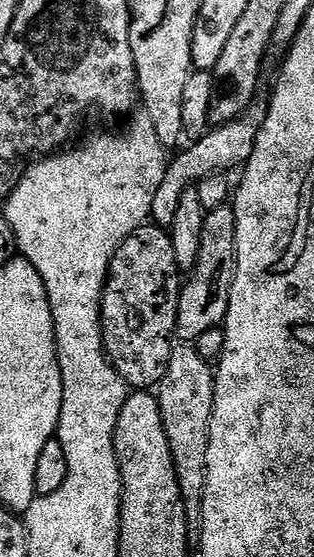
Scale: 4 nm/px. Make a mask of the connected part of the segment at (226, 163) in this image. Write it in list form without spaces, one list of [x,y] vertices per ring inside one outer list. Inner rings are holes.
[[[240,116],[223,126],[208,131],[206,137],[194,141],[190,150],[185,150],[177,159],[170,161],[165,167],[163,182],[155,191],[155,200],[151,200],[151,218],[156,225],[168,228],[171,220],[175,220],[175,208],[179,206],[179,196],[183,196],[185,189],[200,182],[209,174],[218,171],[229,172],[232,166],[240,167],[249,161],[253,146],[257,142],[259,126],[252,122],[249,116]]]

